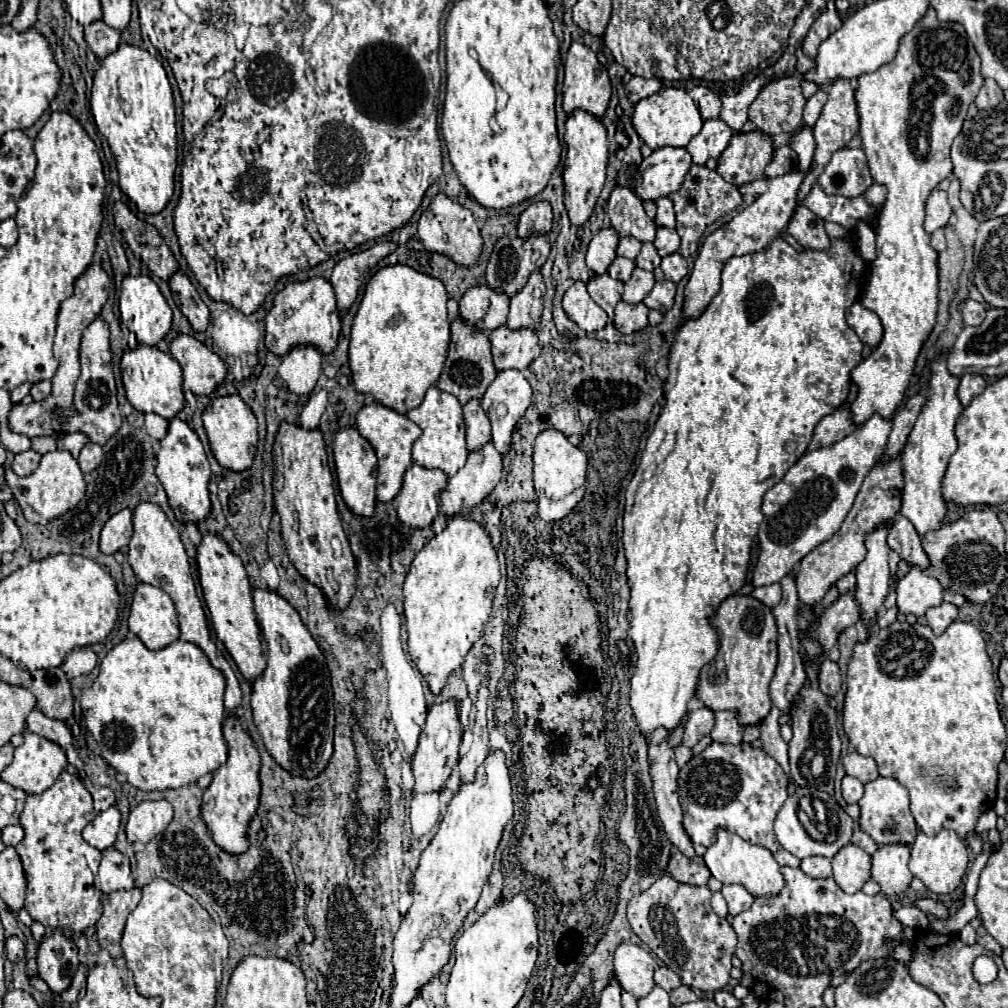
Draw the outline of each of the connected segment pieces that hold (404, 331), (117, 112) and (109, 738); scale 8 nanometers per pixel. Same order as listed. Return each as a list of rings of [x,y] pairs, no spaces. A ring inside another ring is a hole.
[[[395,264],[381,268],[367,284],[363,300],[353,320],[349,342],[351,380],[357,392],[369,394],[375,402],[407,414],[417,408],[425,392],[439,380],[447,348],[449,348],[449,320],[447,320],[447,290],[441,280],[433,280],[409,266]]]
[[[121,44],[95,72],[91,112],[113,150],[119,186],[143,214],[159,214],[173,198],[177,168],[175,104],[163,64],[147,50]]]
[[[127,636],[121,644],[117,644],[101,662],[101,670],[97,680],[93,682],[91,688],[87,688],[83,692],[83,716],[85,716],[85,724],[87,730],[91,732],[91,736],[95,738],[95,742],[101,748],[101,756],[103,760],[119,774],[127,776],[127,782],[139,790],[171,790],[171,788],[181,788],[185,784],[193,784],[197,782],[201,776],[215,772],[221,764],[225,764],[227,760],[227,742],[223,738],[221,726],[225,720],[225,710],[223,710],[223,692],[225,692],[225,678],[223,674],[213,668],[209,664],[209,660],[205,658],[205,654],[201,652],[201,648],[197,648],[191,642],[183,642],[183,640],[175,640],[173,644],[169,644],[167,648],[161,650],[147,650],[145,644],[137,638],[137,636]]]

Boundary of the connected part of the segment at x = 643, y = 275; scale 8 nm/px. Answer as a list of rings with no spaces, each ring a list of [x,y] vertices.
[[[635,268],[633,274],[631,274],[631,280],[625,282],[623,300],[629,302],[629,304],[637,304],[637,302],[641,302],[641,300],[651,292],[653,284],[655,284],[653,272],[647,272],[647,270]]]

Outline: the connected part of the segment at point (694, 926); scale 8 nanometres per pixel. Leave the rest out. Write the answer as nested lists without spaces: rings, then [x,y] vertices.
[[[665,872],[649,890],[635,896],[627,908],[627,920],[633,932],[653,950],[653,954],[679,974],[681,984],[701,992],[717,992],[727,986],[731,956],[737,946],[731,924],[711,910],[709,900],[711,890],[707,886],[681,884]]]

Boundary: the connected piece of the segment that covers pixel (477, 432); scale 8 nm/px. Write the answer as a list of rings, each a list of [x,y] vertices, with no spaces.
[[[469,400],[463,406],[463,416],[467,424],[467,450],[477,452],[483,444],[491,442],[491,424],[481,408],[479,400]]]

